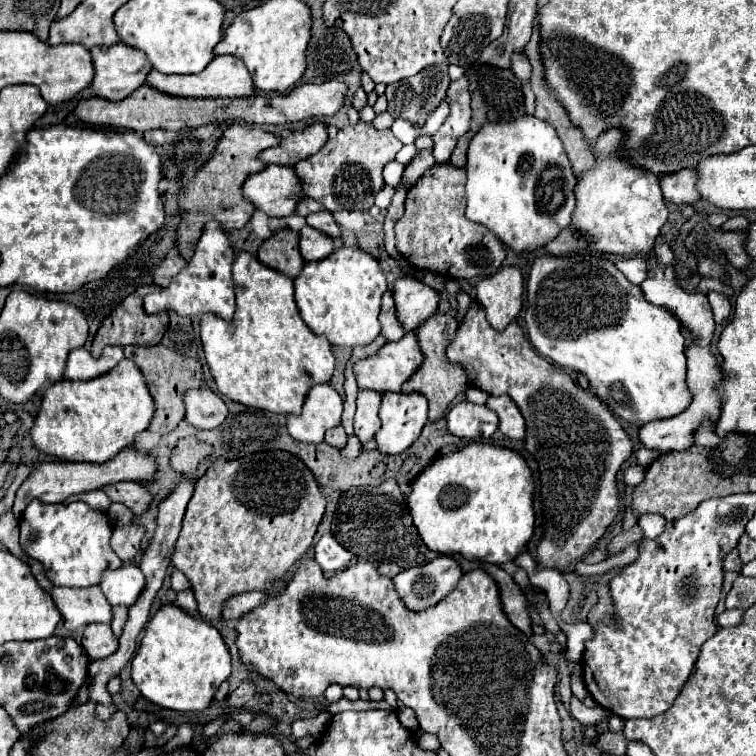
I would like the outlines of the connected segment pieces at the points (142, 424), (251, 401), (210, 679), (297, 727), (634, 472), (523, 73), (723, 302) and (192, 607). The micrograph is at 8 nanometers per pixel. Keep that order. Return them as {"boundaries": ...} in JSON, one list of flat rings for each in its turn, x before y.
{"boundaries":[[[123,358,113,370,93,380,61,380,53,384,43,396,31,438,45,454,69,462,101,464,133,444,135,436,149,426,153,414,155,402,141,370,133,360]],[[237,252,233,280,237,296,235,330,215,314,201,316,201,344,217,390,247,408,301,414,307,392,333,376,331,344,327,338,315,336,301,320,289,276,267,268,249,252]],[[163,606,155,614,131,662,131,678,141,694,161,708,179,712,205,710,229,674,231,656,219,630,177,606]],[[321,712,321,714,317,714,315,718,309,718,309,720,297,720,293,724,293,736,295,738,313,736,317,740,327,730,329,720,331,720,331,714,329,712]],[[629,466,625,470,625,484,635,486,643,481,643,476,645,476,645,468,643,466]],[[517,54,517,58,513,58,511,70,515,72,515,76,517,76,519,80,529,82,529,78,531,78,531,70,533,70,533,68,531,68,531,62,529,62,529,58,527,58,527,56]],[[709,292,707,298,709,298,711,310,715,314,715,322,721,324,721,326,727,324,729,314,731,314,731,302,729,302,729,298,725,294,721,294,721,292]],[[191,589,183,590,183,592,177,594,177,604,179,604,181,608,185,608,187,612,196,612,198,610,197,601]]]}

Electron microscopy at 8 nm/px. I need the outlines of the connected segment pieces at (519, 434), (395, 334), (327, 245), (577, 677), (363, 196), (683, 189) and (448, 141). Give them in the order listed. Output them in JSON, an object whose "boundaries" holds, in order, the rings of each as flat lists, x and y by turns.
{"boundaries":[[[505,394,503,396,489,396,487,406,499,414,499,430,505,436,509,436,513,440,523,440,525,420,509,396,505,396]],[[387,290,383,294,383,306,381,306,381,314,379,314,379,320,381,320,381,326,383,326,383,336,389,340,389,342,397,342,405,336,405,330,401,326,401,322,397,320,397,314,395,314,395,302,393,302,393,292]],[[303,226,299,232,299,252,301,252,305,262,323,260,339,246,341,246,339,240,333,240,333,238,313,230,311,226]],[[579,667,574,671,571,677,571,691,579,700,583,701,588,694,585,682,582,677,582,668]],[[361,120,353,126,339,130,339,134,335,138,329,138,327,144,317,154,295,164,295,172,301,178,303,190,307,192,307,196,321,202,329,212,335,212,335,210,361,210,363,212,375,204,375,194,385,186,383,176,381,176,383,166,391,162,401,148,403,144,393,136,391,130,377,130,373,124,365,124]],[[679,170,661,178,661,190,665,200,673,204,695,204,701,194,695,188,697,170]],[[467,74,449,84,447,100,449,100,449,116,445,118,443,126,431,136,435,140,435,160,439,164,449,162,449,156,455,150,457,140,469,130,471,124,471,96,469,96]]]}

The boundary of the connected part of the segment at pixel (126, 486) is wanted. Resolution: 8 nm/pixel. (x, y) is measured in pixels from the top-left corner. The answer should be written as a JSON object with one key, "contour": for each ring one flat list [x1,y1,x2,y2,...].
{"contour":[[117,482,117,486,107,486,103,492,107,492,113,502,123,502,135,516,147,512,153,502,151,492,139,482]]}

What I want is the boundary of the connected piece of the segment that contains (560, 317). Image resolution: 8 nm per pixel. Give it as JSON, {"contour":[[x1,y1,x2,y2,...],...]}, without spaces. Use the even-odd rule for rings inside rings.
{"contour":[[539,256,535,258,533,266,531,266,531,274,529,274,529,282,527,282,527,310,525,310,525,322,527,322,527,332,529,332,529,340,531,344,537,348,537,352,543,358,553,360,557,366,565,366,571,368,575,372,583,372,589,378,591,390,609,406,609,410,619,416,625,422,631,422,635,428,645,426,651,420,665,420,665,418,673,418,677,414,681,414,693,400,691,390,687,388,687,364,685,364,685,338,681,334,681,324,677,322,677,318,673,318,673,314,669,314,667,310,661,310,661,306,653,306,651,302,645,300,645,296,641,294,639,286,631,284,617,268,613,262,605,260,605,258,595,258,595,256]]}

